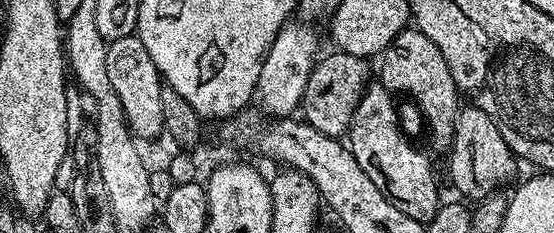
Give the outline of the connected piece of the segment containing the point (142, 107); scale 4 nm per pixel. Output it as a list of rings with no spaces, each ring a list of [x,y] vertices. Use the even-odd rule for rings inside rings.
[[[138,34],[108,42],[105,69],[109,69],[111,84],[117,95],[121,97],[121,107],[125,109],[127,125],[136,140],[144,141],[143,139],[162,136],[165,113],[161,110],[161,89],[165,84],[159,77],[157,65],[153,65],[153,57],[149,57],[145,45],[141,45]]]

